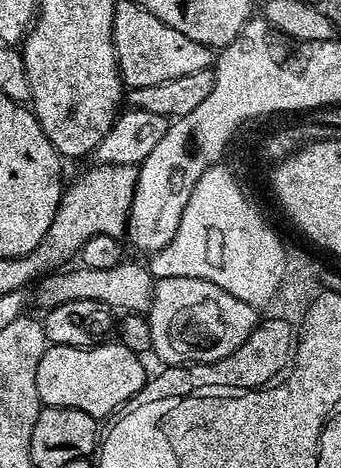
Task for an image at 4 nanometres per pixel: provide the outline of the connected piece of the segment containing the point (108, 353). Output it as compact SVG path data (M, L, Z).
M102 342L90 348L55 344L46 347L43 358L39 358L35 390L39 390L44 407L74 408L98 418L112 417L120 404L128 405L145 385L147 371L141 361L140 355L120 342Z

